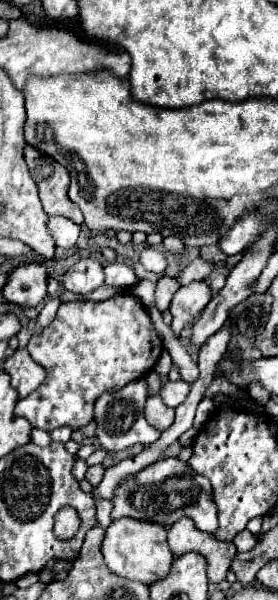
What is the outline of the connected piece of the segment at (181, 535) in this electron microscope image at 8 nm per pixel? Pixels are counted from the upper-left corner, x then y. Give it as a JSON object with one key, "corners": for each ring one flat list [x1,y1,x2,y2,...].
{"corners":[[182,517,178,519,170,529,168,529,168,545,172,549,174,555,184,555,184,553,200,553,208,559,208,579,212,583,222,583,230,571,230,563,236,555,236,545,230,543,230,541,218,541,214,535,210,533,204,533,204,531,198,531,196,525,192,525,192,519,188,517]]}

